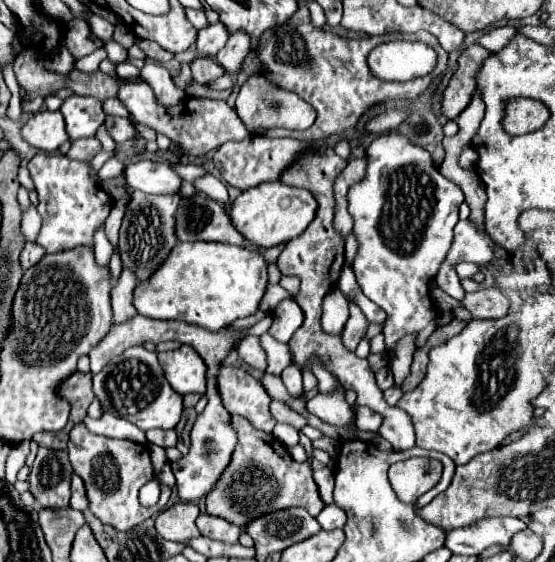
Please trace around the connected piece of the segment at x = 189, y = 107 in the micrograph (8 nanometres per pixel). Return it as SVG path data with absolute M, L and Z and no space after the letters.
M122 82L118 88L118 98L130 110L134 120L154 128L156 132L166 134L174 144L180 146L182 154L202 156L208 150L214 150L216 146L228 142L228 140L242 140L248 136L248 130L244 128L244 124L238 120L236 112L226 102L190 98L190 100L182 100L178 106L164 108L154 100L150 86L146 86L144 82Z

